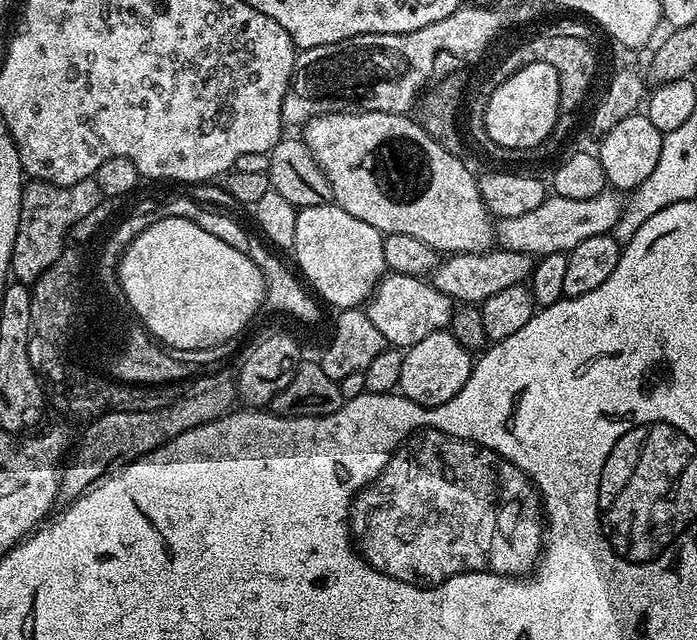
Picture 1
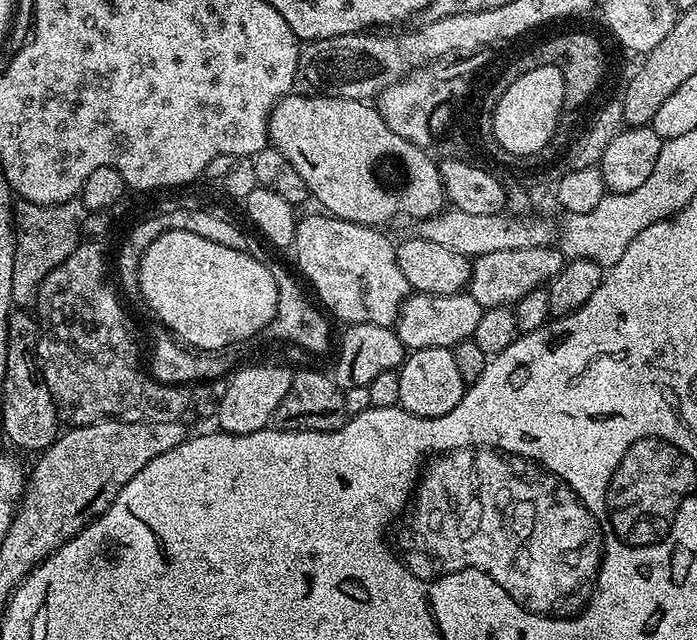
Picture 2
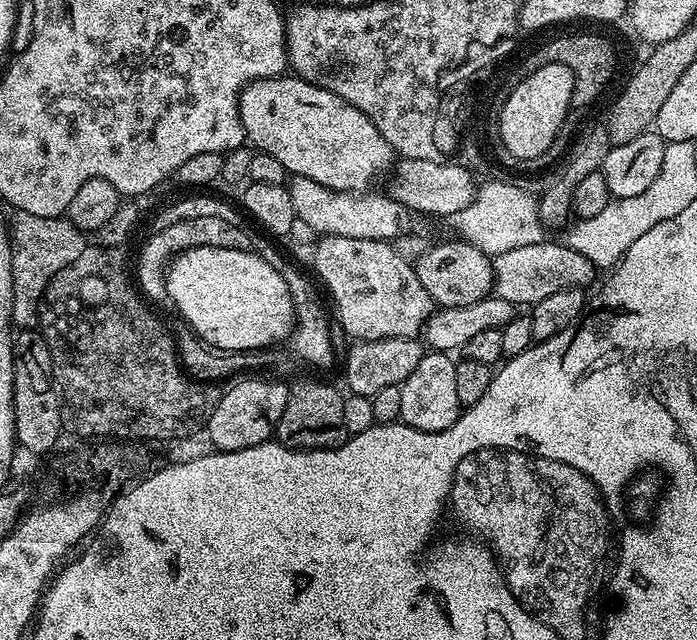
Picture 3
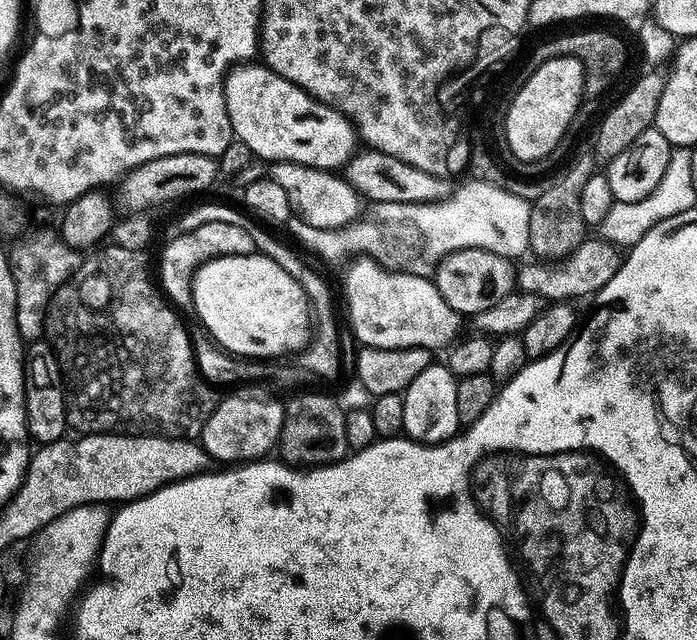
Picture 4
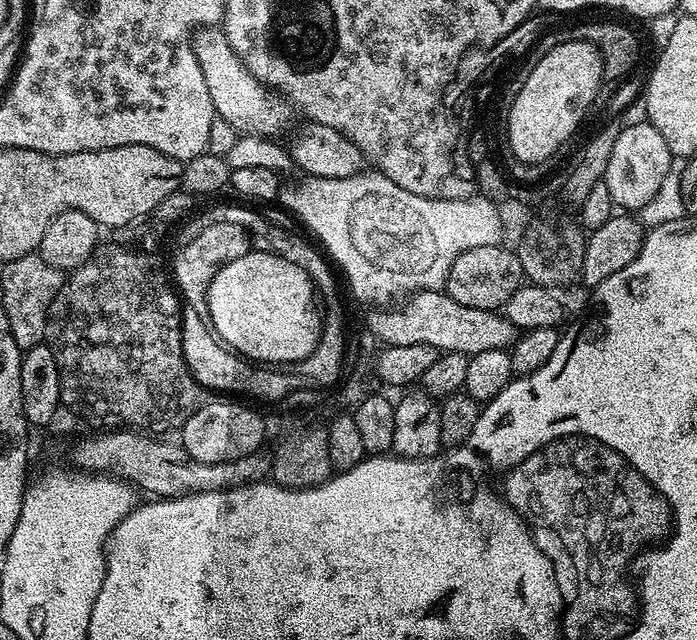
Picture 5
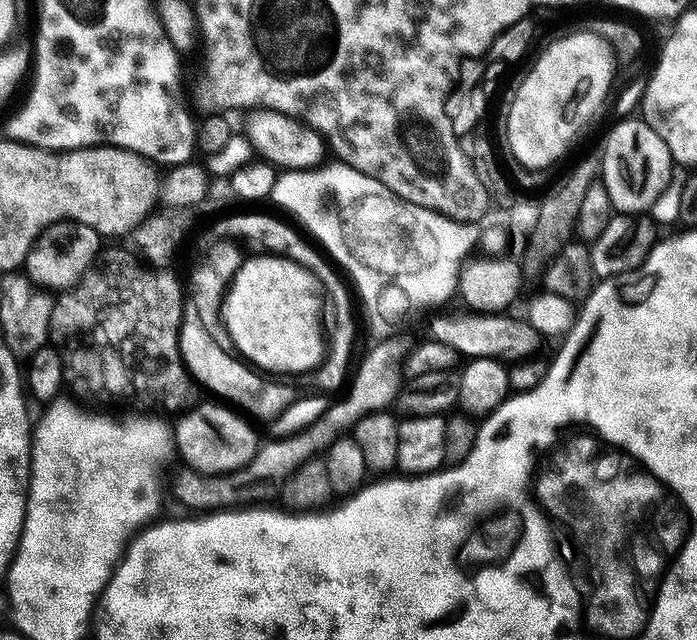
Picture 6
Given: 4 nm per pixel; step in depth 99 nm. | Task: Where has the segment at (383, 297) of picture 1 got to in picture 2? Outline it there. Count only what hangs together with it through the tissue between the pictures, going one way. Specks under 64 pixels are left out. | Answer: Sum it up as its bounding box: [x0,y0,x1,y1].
[395,291,485,349]

